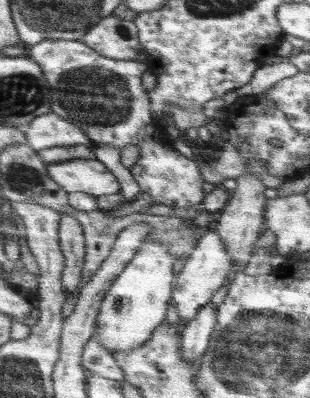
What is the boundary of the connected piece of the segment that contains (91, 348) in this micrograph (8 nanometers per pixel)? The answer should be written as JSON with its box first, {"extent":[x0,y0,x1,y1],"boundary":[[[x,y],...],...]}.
{"extent":[81,334,125,381],"boundary":[[[97,334],[90,338],[85,345],[81,365],[88,374],[95,374],[101,378],[124,381],[125,376],[113,356],[101,347]]]}

